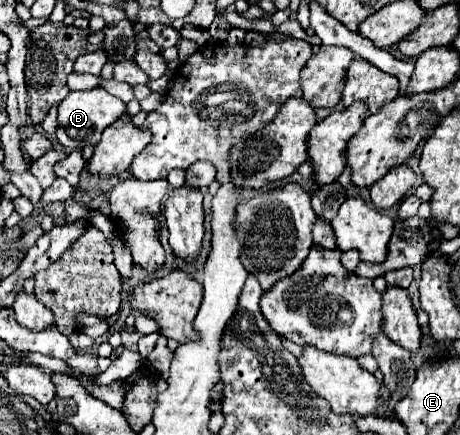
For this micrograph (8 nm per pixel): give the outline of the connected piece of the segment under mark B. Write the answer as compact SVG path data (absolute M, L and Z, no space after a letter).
M104 88L84 90L84 92L70 92L58 106L58 142L68 150L82 150L84 146L96 146L106 126L116 122L126 112L126 104L108 94Z

